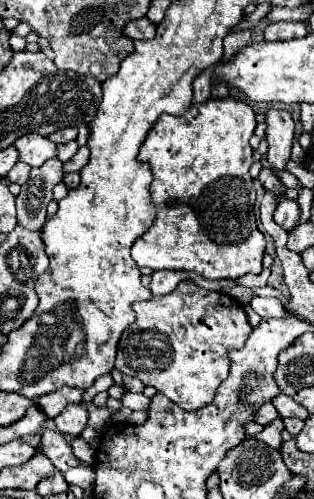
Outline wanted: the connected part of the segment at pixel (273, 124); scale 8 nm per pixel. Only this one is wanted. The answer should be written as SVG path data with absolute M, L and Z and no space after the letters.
M269 109L265 113L265 123L267 123L267 133L265 139L269 143L267 151L267 161L275 169L283 169L289 155L291 155L291 145L293 145L293 119L291 113L285 109Z

